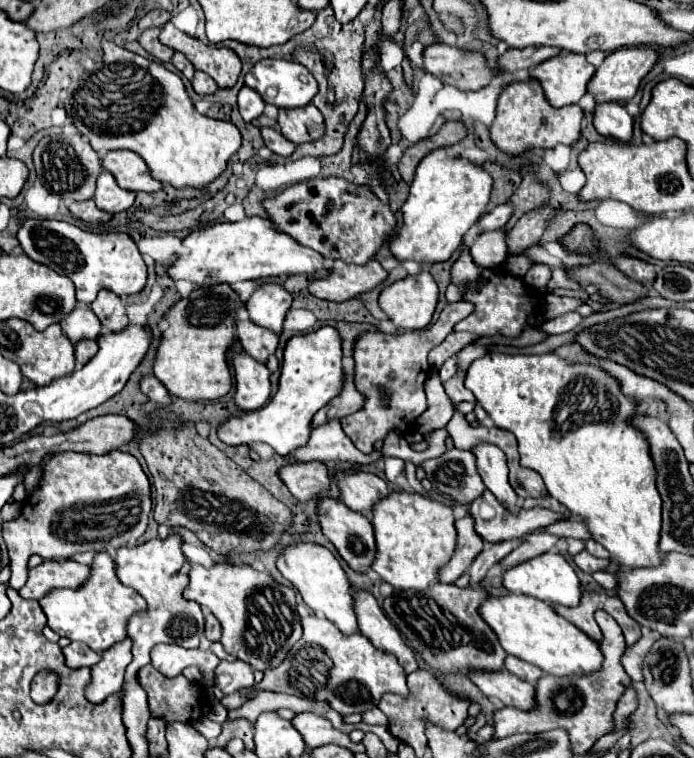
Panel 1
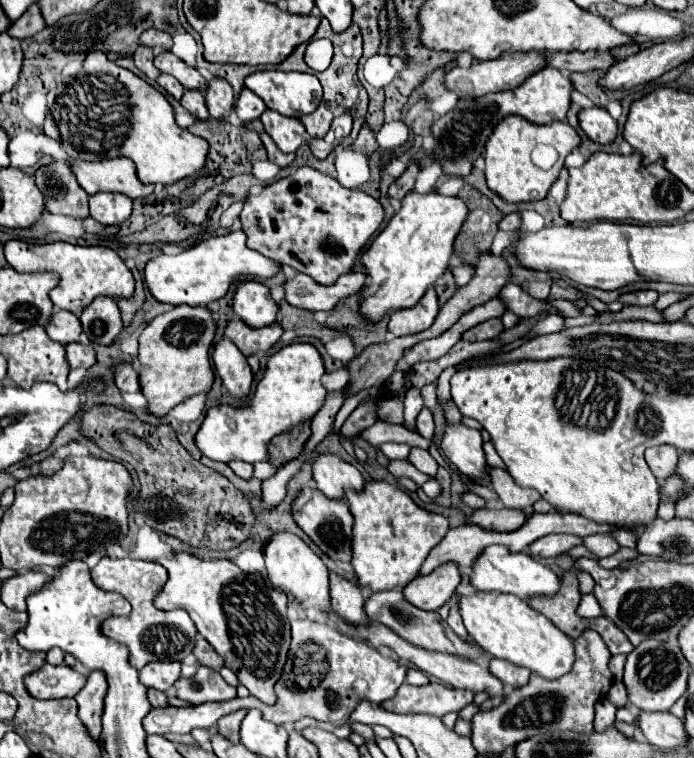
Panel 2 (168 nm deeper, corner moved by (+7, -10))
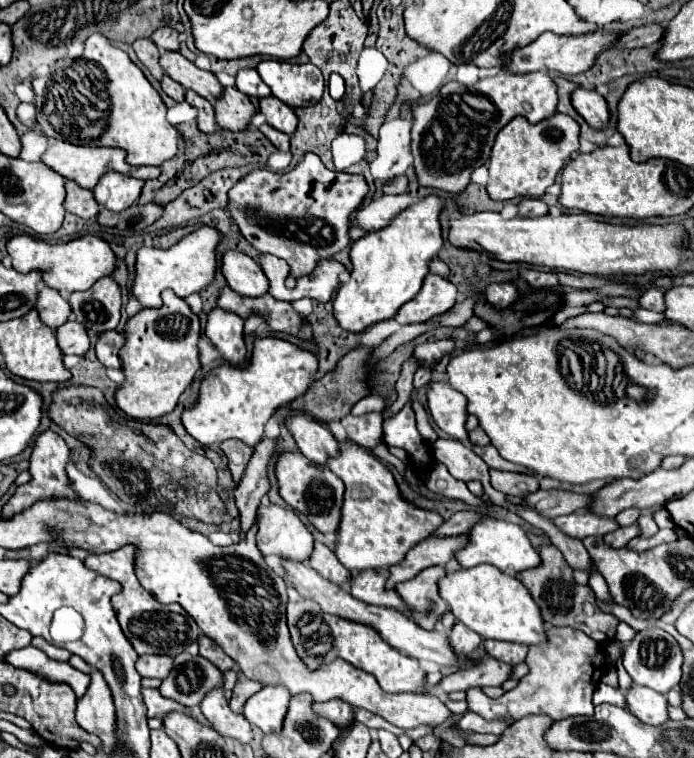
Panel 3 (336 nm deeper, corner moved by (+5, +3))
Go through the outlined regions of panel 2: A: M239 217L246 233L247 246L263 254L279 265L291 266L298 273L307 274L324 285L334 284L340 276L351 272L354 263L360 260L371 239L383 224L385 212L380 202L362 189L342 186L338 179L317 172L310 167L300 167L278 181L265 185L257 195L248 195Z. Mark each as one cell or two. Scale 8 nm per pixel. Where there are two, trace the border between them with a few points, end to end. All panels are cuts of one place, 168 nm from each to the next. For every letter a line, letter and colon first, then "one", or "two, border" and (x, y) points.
A: one

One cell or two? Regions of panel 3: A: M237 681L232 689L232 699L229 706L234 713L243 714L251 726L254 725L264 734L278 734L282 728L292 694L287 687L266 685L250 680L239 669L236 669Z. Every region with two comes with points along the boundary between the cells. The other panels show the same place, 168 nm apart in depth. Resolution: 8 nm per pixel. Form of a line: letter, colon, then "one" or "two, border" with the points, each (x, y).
A: two, border (263, 686), (243, 705), (243, 713)

